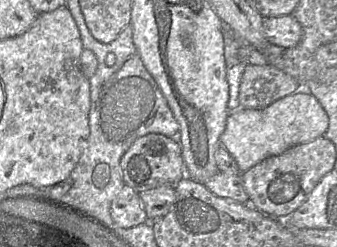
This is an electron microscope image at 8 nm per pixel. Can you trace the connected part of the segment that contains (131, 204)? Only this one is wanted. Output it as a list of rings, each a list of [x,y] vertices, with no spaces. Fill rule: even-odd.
[[[124,185],[110,206],[112,220],[122,228],[131,228],[145,222],[147,216],[139,194]]]

